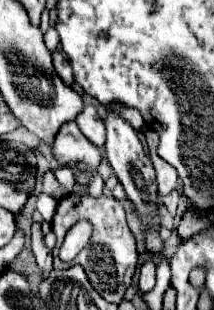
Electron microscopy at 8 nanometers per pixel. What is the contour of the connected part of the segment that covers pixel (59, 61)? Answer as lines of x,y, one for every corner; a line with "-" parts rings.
52,51
52,59
54,59
54,69
56,69
56,73
64,79
64,83
72,85
74,77
72,77
72,69
70,69
70,65
68,65
68,59
66,59
60,51

